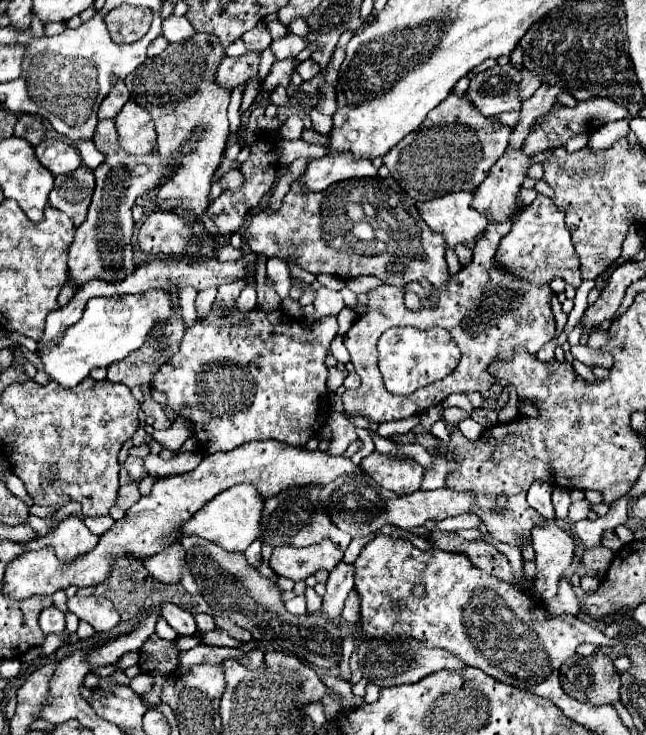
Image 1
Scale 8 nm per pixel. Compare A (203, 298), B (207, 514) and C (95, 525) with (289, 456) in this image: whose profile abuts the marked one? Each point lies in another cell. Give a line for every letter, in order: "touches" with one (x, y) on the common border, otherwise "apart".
A: apart
B: touches (220, 493)
C: touches (108, 529)

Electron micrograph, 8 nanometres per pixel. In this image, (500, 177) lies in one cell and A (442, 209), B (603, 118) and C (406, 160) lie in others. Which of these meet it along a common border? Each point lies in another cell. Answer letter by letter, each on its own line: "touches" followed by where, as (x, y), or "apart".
A: touches (477, 209)
B: touches (525, 152)
C: touches (490, 169)

